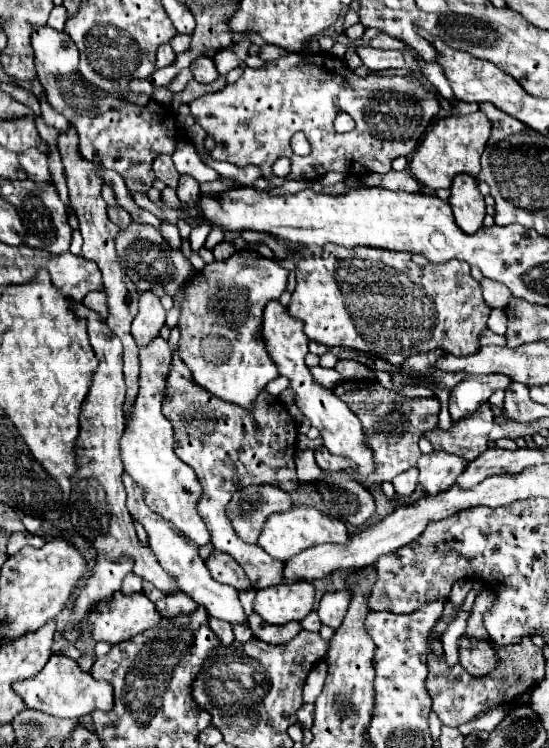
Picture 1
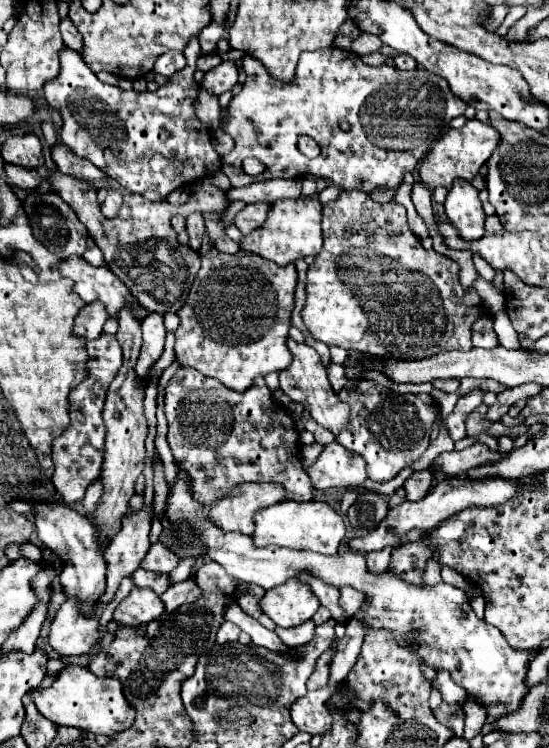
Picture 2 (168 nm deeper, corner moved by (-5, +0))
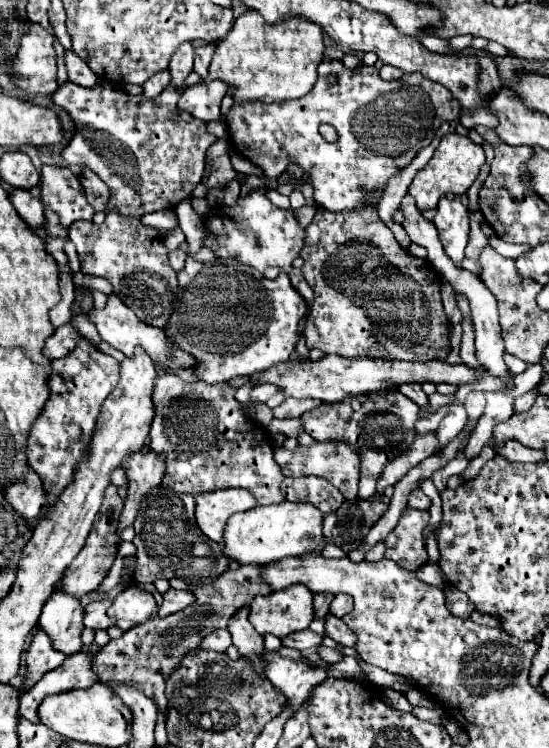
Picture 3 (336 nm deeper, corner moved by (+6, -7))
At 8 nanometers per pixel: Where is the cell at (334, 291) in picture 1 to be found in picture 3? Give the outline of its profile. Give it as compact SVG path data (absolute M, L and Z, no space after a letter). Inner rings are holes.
M368 205L368 209L340 213L326 209L318 211L318 217L306 227L300 257L304 259L304 279L314 291L314 303L310 305L310 315L304 325L308 349L316 347L324 353L336 353L342 357L386 357L406 361L444 359L450 353L450 323L442 309L438 277L428 261L404 253L372 205Z

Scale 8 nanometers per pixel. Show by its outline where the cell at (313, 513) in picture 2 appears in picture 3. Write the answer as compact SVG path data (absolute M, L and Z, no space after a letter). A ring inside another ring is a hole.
M288 503L278 505L256 505L250 511L236 513L224 527L224 555L236 559L240 565L246 563L272 563L284 557L302 555L316 549L322 541L322 513L310 503Z

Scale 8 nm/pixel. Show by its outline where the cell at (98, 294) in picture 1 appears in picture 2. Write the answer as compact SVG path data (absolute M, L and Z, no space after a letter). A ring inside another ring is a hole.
M91 302L77 316L73 330L77 336L85 336L89 340L99 338L103 334L103 326L105 326L107 318L109 318L107 308L103 308L101 302Z

